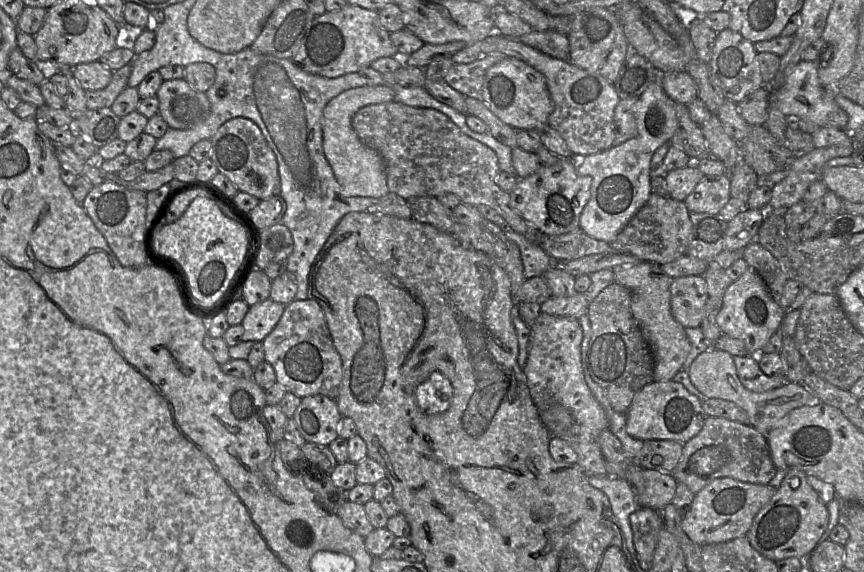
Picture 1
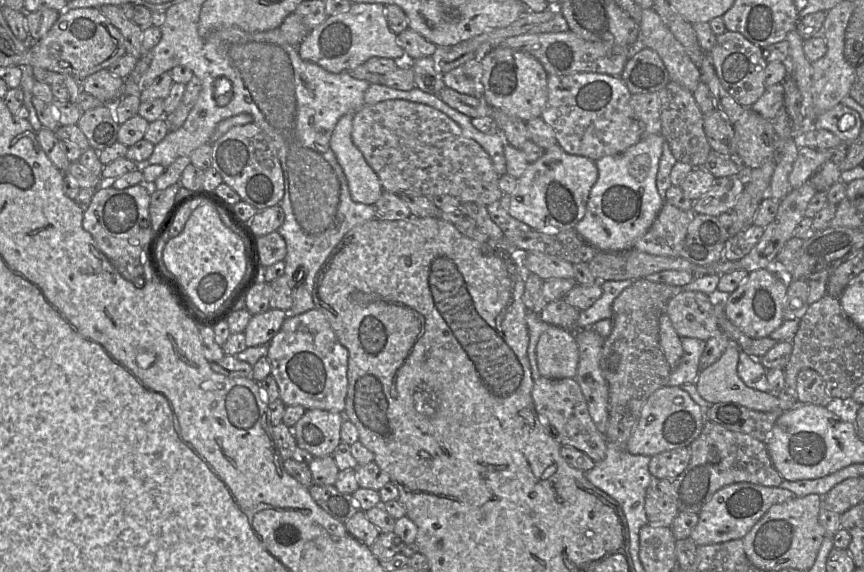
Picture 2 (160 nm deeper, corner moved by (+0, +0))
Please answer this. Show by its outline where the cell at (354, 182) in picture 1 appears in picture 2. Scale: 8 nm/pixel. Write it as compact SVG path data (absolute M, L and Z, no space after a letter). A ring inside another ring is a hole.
M346 114L338 120L331 135L330 148L345 174L351 199L356 203L374 205L384 190L377 174L352 141L354 115Z

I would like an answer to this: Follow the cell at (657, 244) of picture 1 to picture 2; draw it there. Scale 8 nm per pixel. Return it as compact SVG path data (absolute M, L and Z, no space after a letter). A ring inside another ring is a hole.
M665 202L651 227L633 248L656 256L680 257L692 214Z

